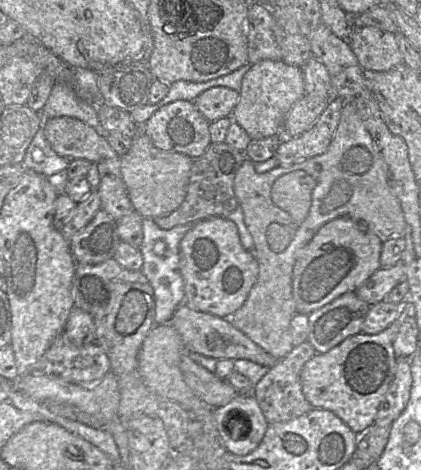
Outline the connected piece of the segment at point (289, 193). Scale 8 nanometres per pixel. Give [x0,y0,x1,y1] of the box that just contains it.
[270,171,310,225]

